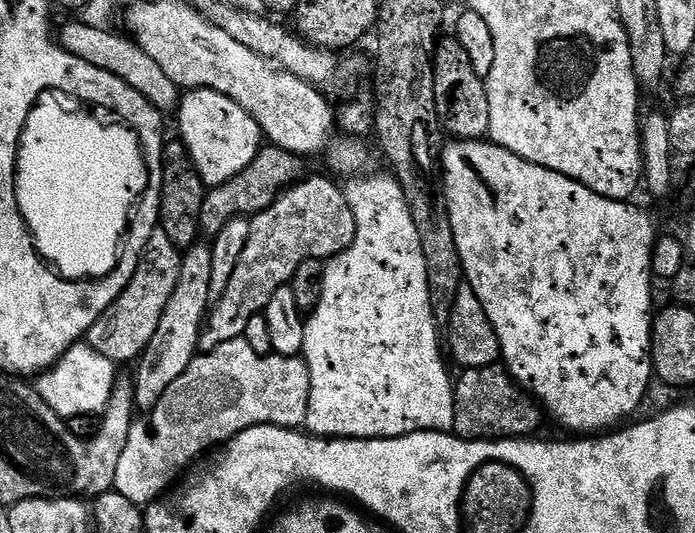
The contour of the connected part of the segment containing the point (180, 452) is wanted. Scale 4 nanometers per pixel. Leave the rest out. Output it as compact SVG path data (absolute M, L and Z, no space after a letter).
M242 338L222 342L222 346L214 350L197 354L184 373L170 382L170 390L158 398L150 410L149 416L152 417L149 420L137 419L133 423L126 438L126 450L122 450L122 459L118 462L114 490L122 494L122 498L130 498L130 502L147 506L169 491L181 479L185 469L197 463L209 450L242 434L244 428L269 424L299 429L310 406L311 377L308 364L300 356L259 356L254 354L250 342Z

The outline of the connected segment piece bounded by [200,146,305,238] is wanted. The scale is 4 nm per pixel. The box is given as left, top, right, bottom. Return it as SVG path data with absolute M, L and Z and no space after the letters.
M271 146L262 147L254 160L241 173L230 178L225 184L207 189L200 215L201 233L208 232L207 235L213 238L231 219L251 218L257 212L265 212L285 188L297 183L305 175L304 164L305 161L295 156L293 152Z

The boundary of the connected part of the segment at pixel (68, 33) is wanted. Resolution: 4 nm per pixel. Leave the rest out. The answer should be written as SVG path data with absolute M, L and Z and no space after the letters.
M71 22L64 29L59 29L58 43L60 47L74 54L74 58L82 58L82 62L90 62L90 66L98 66L98 70L106 70L106 74L114 74L114 78L122 78L126 86L134 86L142 98L146 98L161 114L168 114L180 103L182 89L173 80L166 78L162 66L137 46L135 40L127 35L119 36L116 30L96 30L77 22Z

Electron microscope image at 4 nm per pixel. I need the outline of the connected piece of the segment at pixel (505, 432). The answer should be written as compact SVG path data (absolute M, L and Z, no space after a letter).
M491 364L485 368L466 368L459 373L454 384L454 422L451 431L462 440L522 440L535 437L536 431L545 423L546 416L541 405L529 396L513 378L508 369Z

